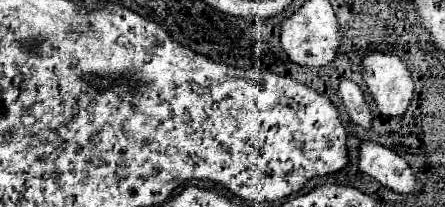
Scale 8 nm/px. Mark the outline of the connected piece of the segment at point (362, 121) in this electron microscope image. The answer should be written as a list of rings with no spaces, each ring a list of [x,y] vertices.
[[[342,80],[338,94],[340,94],[342,104],[344,104],[346,112],[350,114],[352,122],[362,126],[364,130],[368,130],[372,126],[372,110],[368,106],[364,92],[352,80]]]

